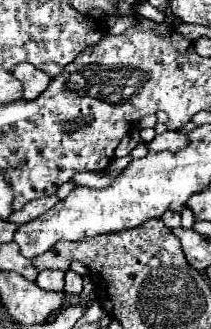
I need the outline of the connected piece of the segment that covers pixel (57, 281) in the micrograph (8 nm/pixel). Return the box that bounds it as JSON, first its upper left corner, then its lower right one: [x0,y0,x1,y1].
[36,271,64,291]

